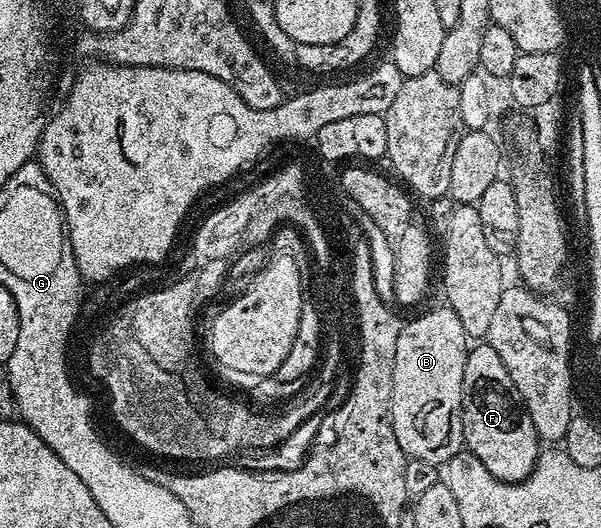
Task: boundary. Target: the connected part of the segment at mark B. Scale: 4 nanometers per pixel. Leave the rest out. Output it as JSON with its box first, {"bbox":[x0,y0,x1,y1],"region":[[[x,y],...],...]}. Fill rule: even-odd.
{"bbox":[389,307,471,466],"region":[[[448,307],[421,313],[414,321],[406,320],[395,343],[395,367],[393,368],[393,398],[389,413],[393,416],[395,439],[403,447],[406,458],[423,463],[444,466],[451,455],[462,452],[465,429],[461,425],[461,388],[463,367],[471,348],[459,323],[459,315]]]}

